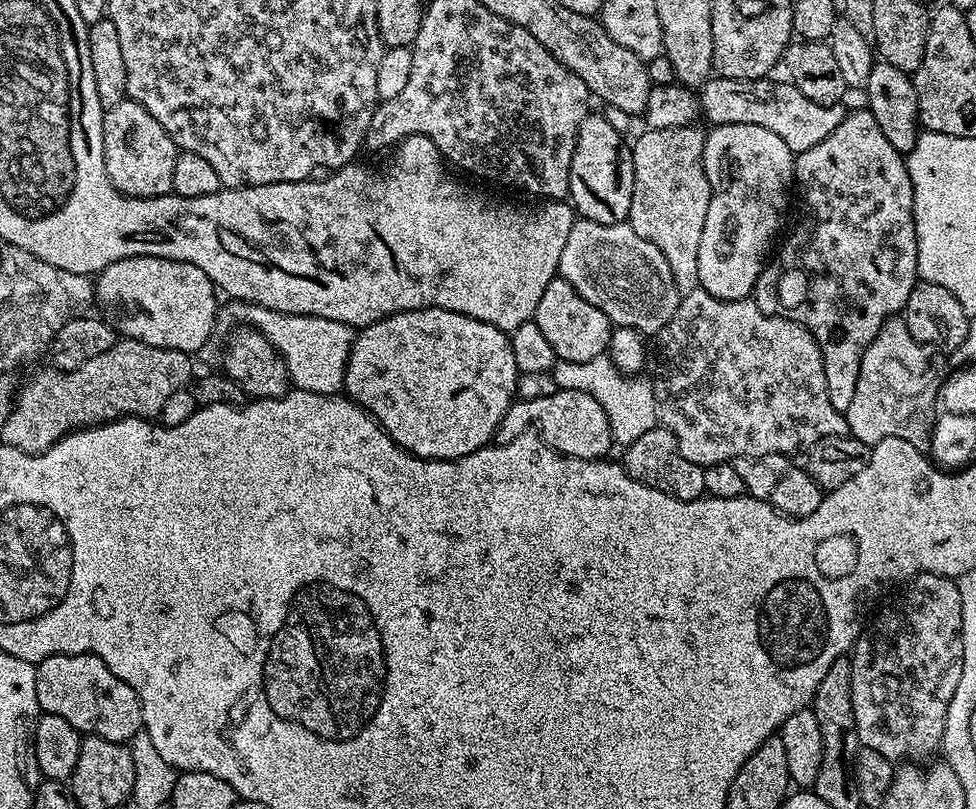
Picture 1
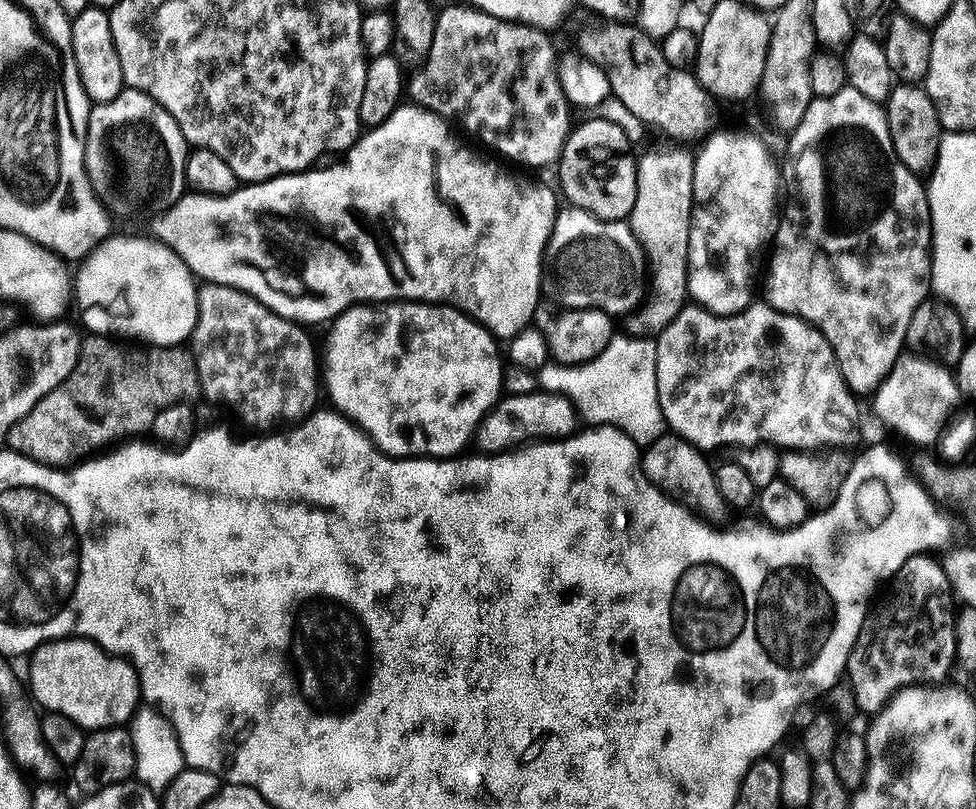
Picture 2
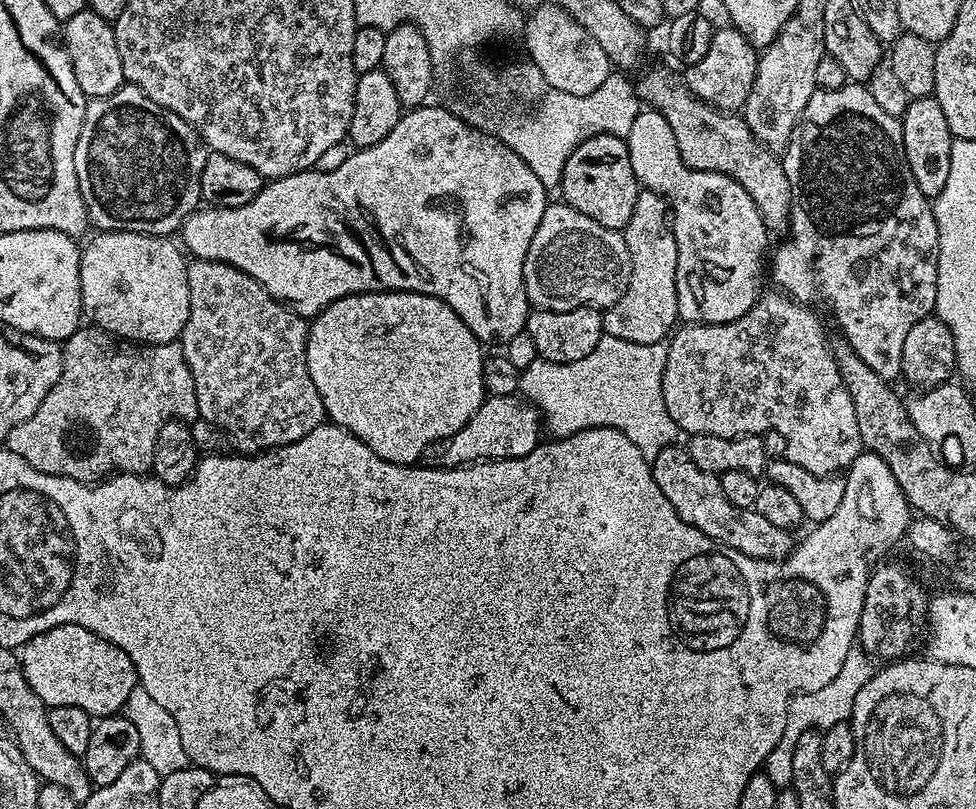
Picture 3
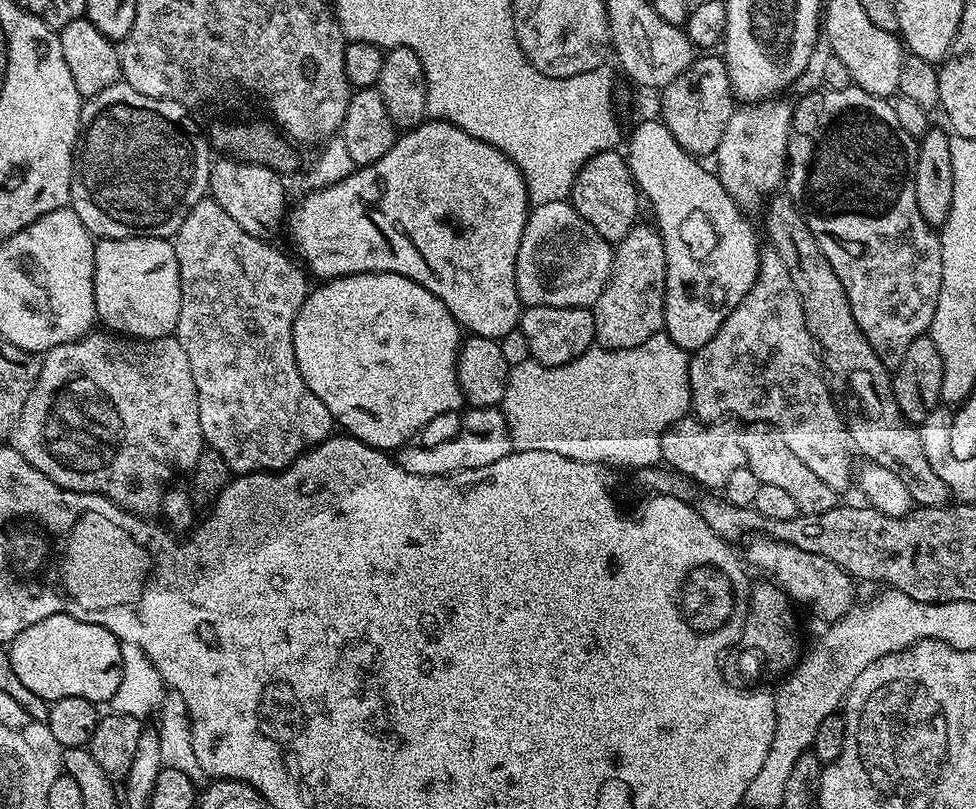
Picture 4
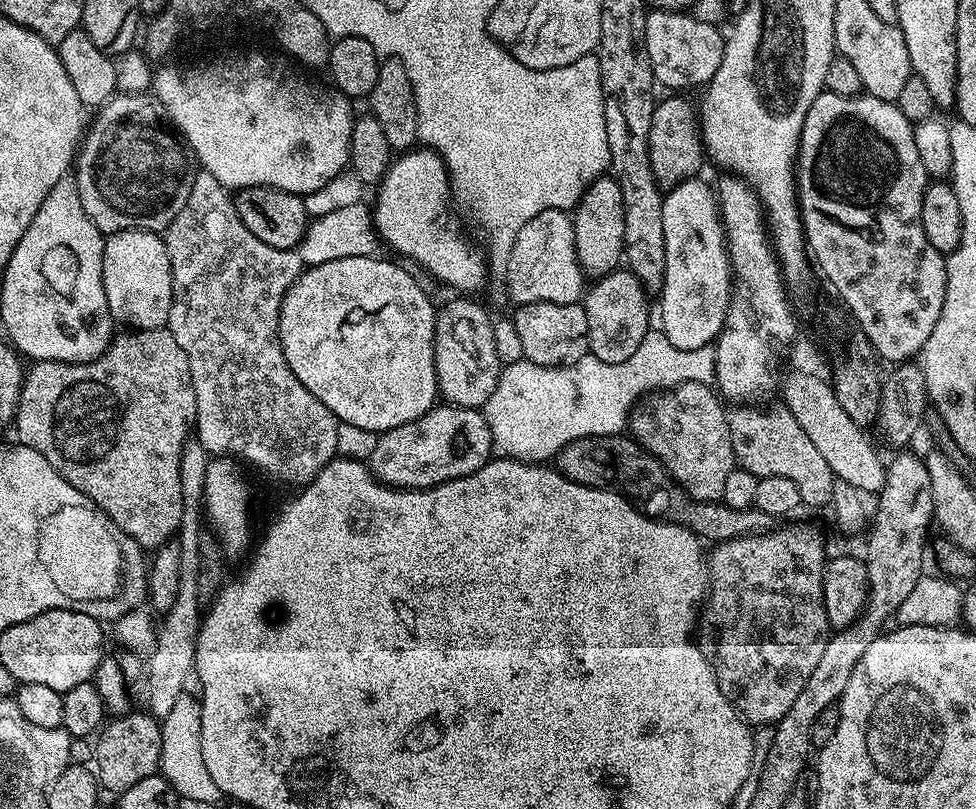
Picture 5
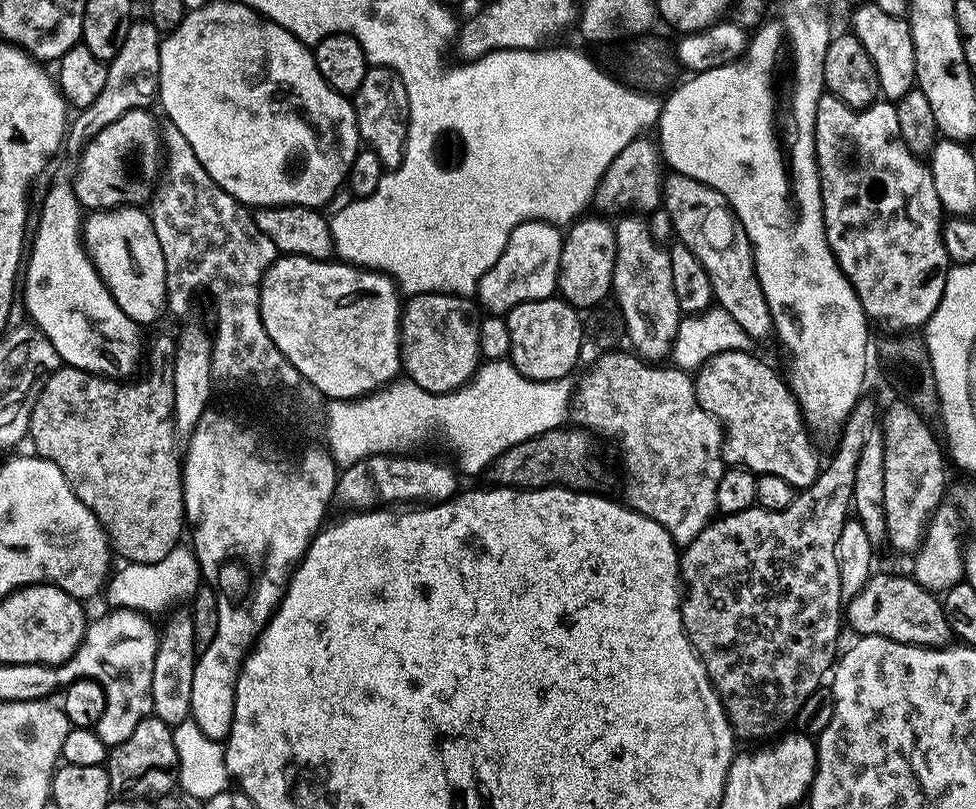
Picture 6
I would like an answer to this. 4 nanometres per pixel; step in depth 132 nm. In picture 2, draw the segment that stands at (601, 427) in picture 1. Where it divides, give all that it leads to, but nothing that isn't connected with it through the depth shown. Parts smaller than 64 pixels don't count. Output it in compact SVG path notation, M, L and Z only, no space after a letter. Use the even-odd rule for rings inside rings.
M537 390L530 394L505 395L496 401L476 428L474 444L481 453L507 452L525 442L541 438L563 438L573 435L578 428L576 408L564 396Z

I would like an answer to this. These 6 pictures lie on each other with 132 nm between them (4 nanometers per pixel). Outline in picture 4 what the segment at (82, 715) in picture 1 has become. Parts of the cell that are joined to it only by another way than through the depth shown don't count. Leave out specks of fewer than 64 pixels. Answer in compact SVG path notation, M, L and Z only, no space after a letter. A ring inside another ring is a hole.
M55 612L50 618L42 618L42 622L34 622L34 626L26 626L26 630L22 630L22 634L18 634L7 645L7 650L10 666L14 666L14 674L18 674L22 686L26 686L26 690L34 690L38 698L45 702L58 698L86 698L92 704L103 706L112 701L122 682L120 646L120 639L110 634L110 630L94 622L82 622L70 614Z

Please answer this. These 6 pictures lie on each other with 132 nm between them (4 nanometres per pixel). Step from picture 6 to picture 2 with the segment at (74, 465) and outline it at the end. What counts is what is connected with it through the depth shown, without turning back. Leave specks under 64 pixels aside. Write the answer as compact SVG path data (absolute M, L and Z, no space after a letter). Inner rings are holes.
M92 334L80 345L78 366L74 366L70 378L50 390L26 418L13 426L7 447L53 468L71 466L89 459L93 450L147 433L160 410L175 404L191 405L201 396L198 370L187 347L133 346Z

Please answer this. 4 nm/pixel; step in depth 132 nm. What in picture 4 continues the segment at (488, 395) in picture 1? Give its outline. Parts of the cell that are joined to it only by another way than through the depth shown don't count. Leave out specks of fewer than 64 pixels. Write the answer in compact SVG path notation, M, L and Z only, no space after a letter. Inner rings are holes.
M363 272L349 276L335 276L334 279L325 280L317 285L317 288L315 285L309 291L306 302L302 302L302 306L294 318L294 338L292 339L294 358L298 362L298 370L306 382L306 386L310 386L310 390L314 390L314 394L318 394L318 398L322 398L322 406L326 406L326 410L330 410L333 421L339 427L341 424L344 427L341 429L347 435L361 440L363 444L368 444L372 448L399 450L415 437L412 435L419 428L426 427L431 420L436 420L439 416L446 415L447 412L458 411L457 413L459 413L461 411L460 404L463 405L465 399L464 395L460 393L456 360L460 356L462 329L450 314L450 310L446 310L446 306L438 297L430 294L430 290L418 286L418 282L414 282L410 278L402 278L402 274L390 274L389 272Z

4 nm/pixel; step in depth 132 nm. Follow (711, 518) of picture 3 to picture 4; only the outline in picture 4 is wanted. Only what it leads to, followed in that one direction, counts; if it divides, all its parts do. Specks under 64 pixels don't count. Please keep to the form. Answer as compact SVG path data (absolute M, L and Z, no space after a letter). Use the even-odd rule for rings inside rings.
M763 534L749 539L747 544L747 563L751 567L753 564L758 571L765 572L768 575L765 577L779 584L793 601L801 600L802 603L809 604L824 622L842 619L854 606L855 600L852 599L856 596L857 585L851 574L842 570L842 566L830 562L830 558L822 558L822 554L810 554L810 550L798 550L798 546L772 540Z

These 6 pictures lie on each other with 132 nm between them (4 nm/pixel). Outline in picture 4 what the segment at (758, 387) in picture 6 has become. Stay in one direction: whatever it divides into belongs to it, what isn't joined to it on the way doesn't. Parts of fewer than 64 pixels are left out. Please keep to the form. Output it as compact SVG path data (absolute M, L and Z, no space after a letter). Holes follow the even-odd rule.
M752 422L741 431L740 437L746 454L746 467L758 478L760 484L787 490L793 496L800 515L826 514L826 510L837 507L838 493L830 490L830 486L826 486L826 482L818 479L806 466L806 462L802 462L802 458L794 455L794 450L786 446L786 438L782 438L778 429L770 424Z

